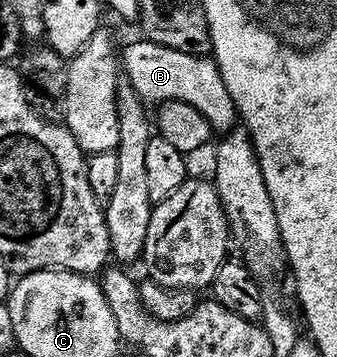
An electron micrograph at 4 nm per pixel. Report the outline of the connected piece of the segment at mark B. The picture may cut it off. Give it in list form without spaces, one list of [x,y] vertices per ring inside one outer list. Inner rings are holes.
[[[147,39],[136,41],[133,45],[123,46],[122,69],[126,80],[134,87],[136,94],[146,103],[181,101],[206,115],[217,134],[227,135],[237,128],[238,114],[234,99],[220,74],[220,67],[208,57],[186,55],[162,47]]]

